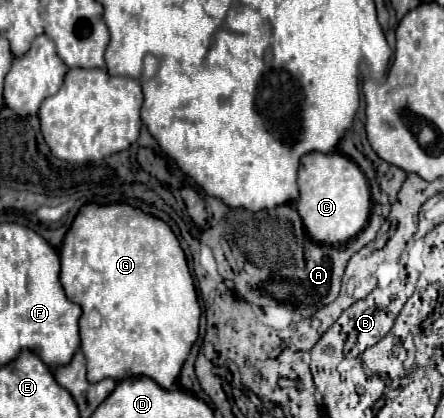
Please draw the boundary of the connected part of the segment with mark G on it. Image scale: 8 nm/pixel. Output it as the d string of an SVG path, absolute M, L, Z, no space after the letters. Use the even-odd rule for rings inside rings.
M129 204L83 206L79 210L79 214L75 216L73 226L67 232L67 236L63 240L63 246L61 246L61 284L63 284L63 290L65 290L67 298L71 302L79 304L81 310L83 310L83 318L81 318L81 324L79 324L81 326L81 352L87 358L87 380L89 382L99 382L103 378L123 380L123 378L129 378L129 376L149 376L151 380L155 380L165 390L169 390L175 384L175 380L177 380L177 376L181 372L181 366L183 366L185 358L189 356L193 342L199 336L201 308L199 308L199 302L197 302L197 292L195 292L195 286L193 286L193 280L191 280L191 274L189 274L189 268L187 268L185 254L183 254L183 250L181 250L175 234L171 232L171 228L165 222L155 220L153 216L147 216L141 210L131 208ZM93 310L99 312L99 316L101 316L101 324L99 326L91 326L89 320L87 320L87 316Z

